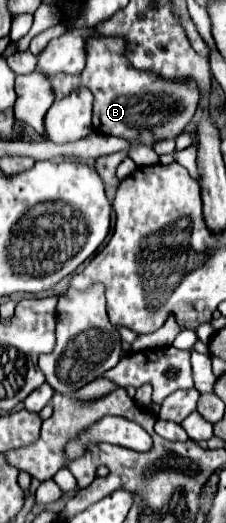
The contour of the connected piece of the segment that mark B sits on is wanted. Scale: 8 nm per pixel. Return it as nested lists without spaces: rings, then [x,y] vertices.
[[[98,36],[88,42],[86,68],[80,74],[56,74],[52,78],[52,86],[58,100],[78,86],[90,88],[94,94],[94,132],[138,140],[148,146],[180,136],[190,124],[200,100],[200,94],[196,94],[196,82],[164,82],[158,74],[136,70],[126,58],[126,40],[106,36]]]

